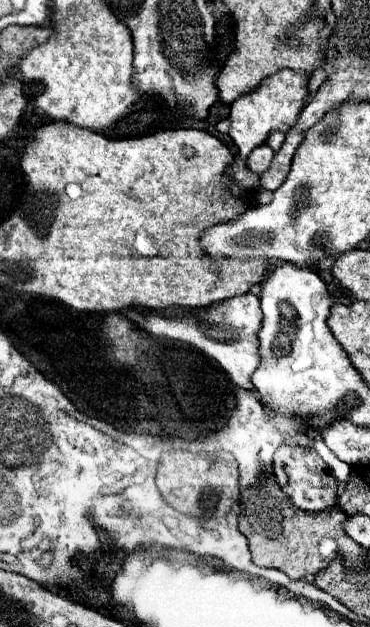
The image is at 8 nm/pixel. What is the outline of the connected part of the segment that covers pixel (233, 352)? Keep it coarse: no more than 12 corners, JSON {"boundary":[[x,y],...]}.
{"boundary":[[260,297],[180,317],[132,311],[156,337],[194,345],[242,389],[260,367]]}

